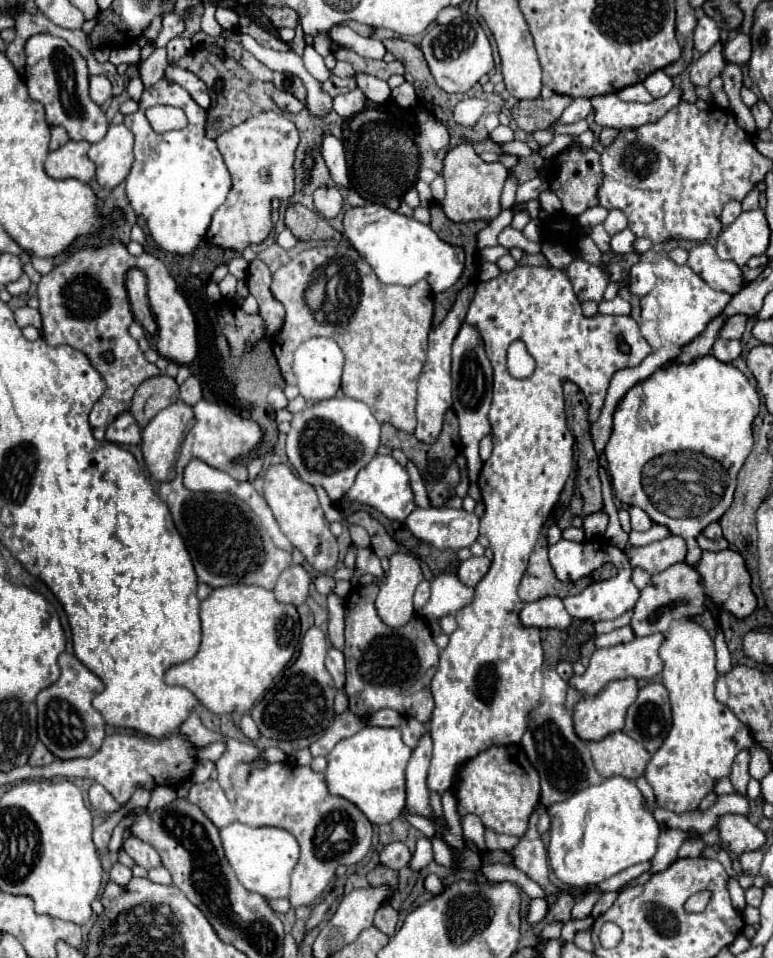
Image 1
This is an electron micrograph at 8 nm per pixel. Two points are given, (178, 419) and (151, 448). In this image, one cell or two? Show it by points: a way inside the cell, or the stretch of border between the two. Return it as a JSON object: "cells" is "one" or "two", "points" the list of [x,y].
{"cells":"one","points":[[167,434]]}

